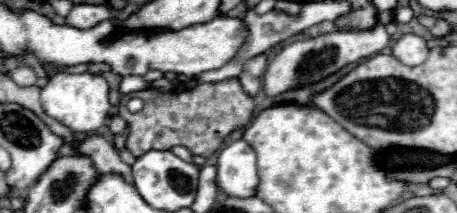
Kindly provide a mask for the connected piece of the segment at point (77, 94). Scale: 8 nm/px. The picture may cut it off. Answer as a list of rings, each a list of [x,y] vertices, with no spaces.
[[[60,71],[54,77],[50,77],[46,87],[42,87],[40,105],[46,115],[64,123],[74,133],[92,133],[108,117],[108,111],[110,111],[108,91],[110,91],[110,87],[102,75],[92,75],[92,73],[74,75],[74,73]]]

